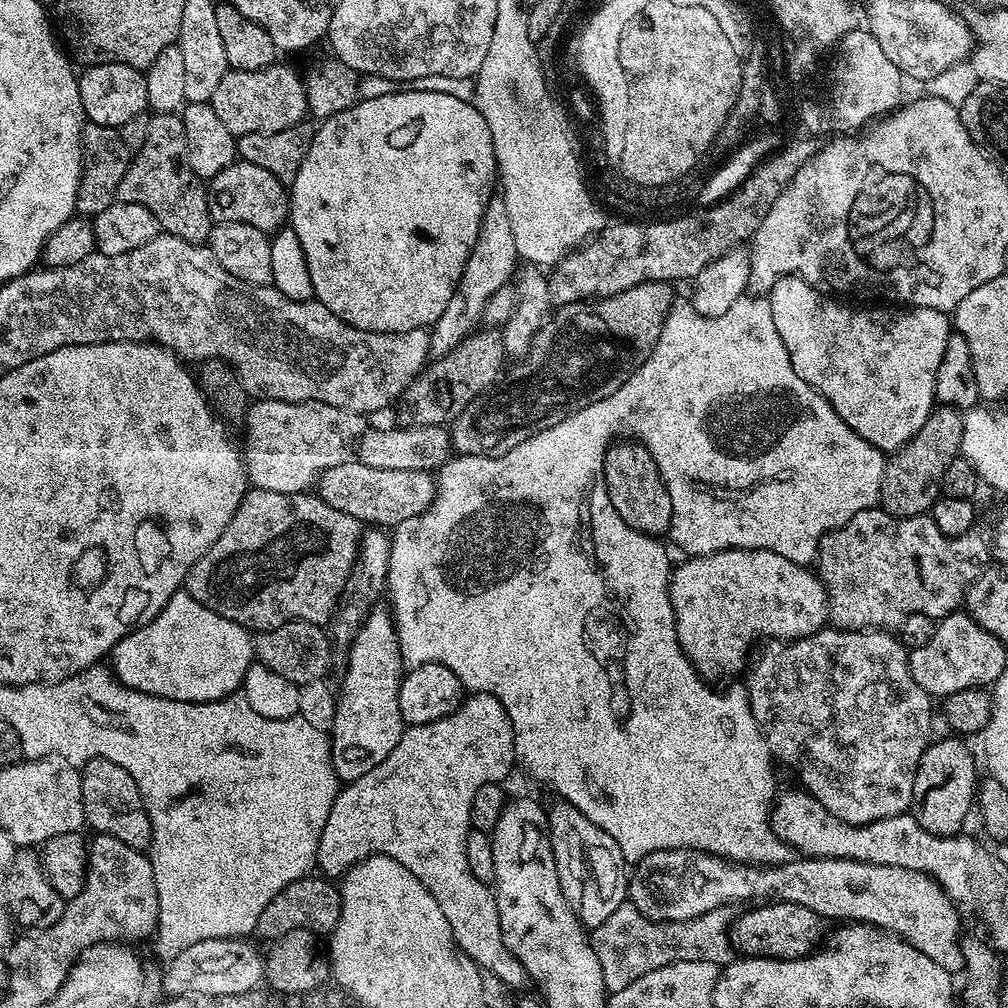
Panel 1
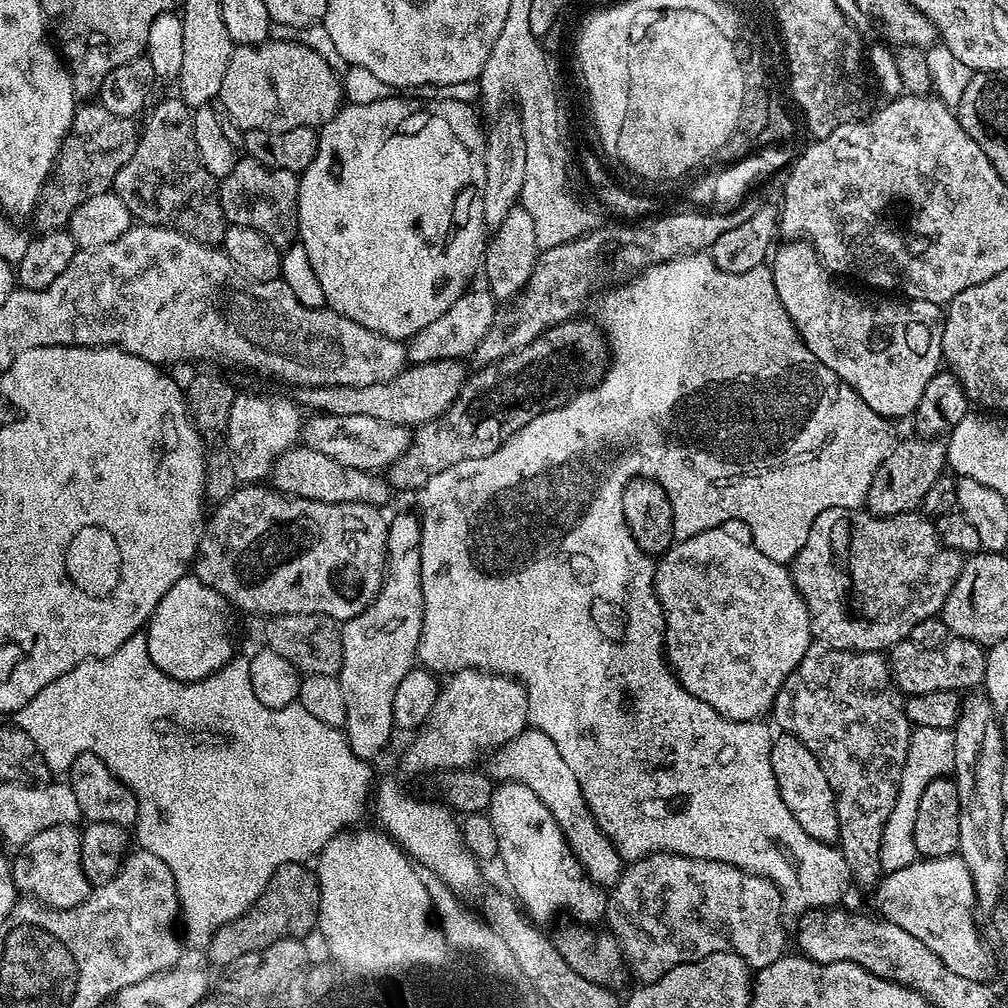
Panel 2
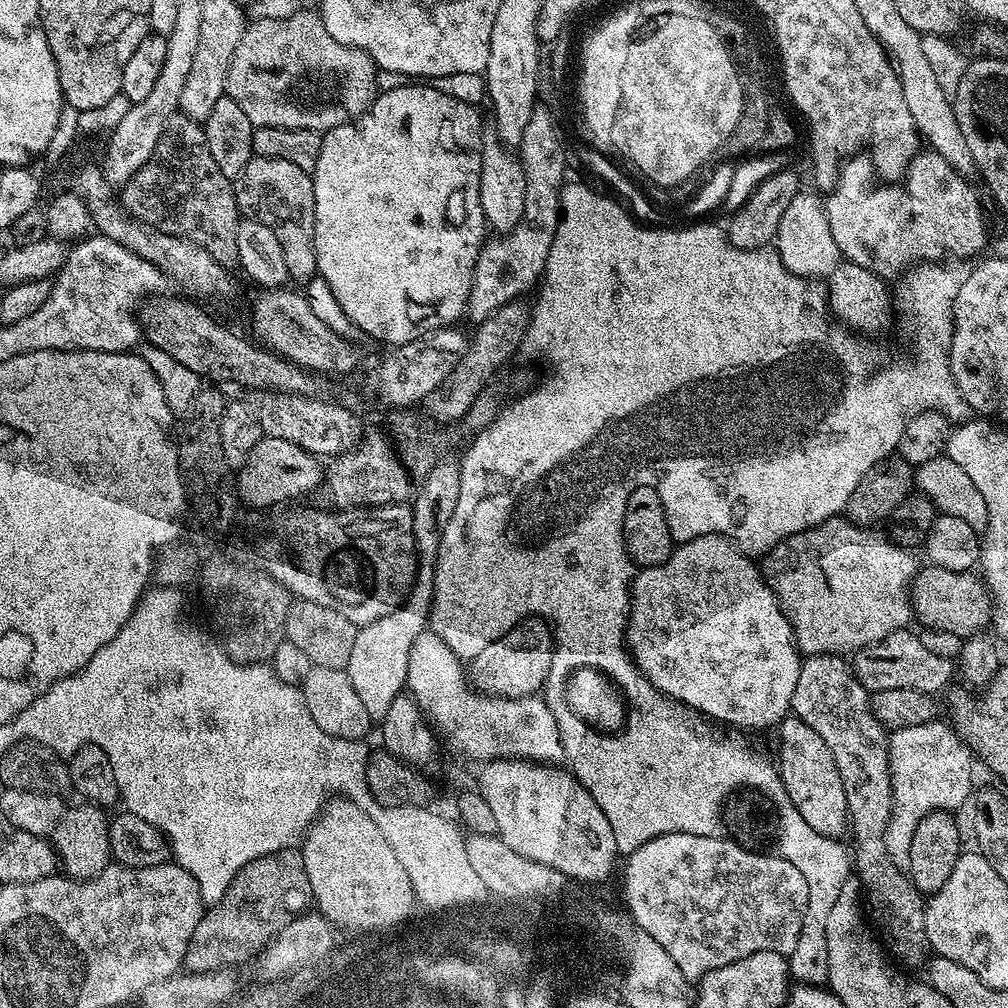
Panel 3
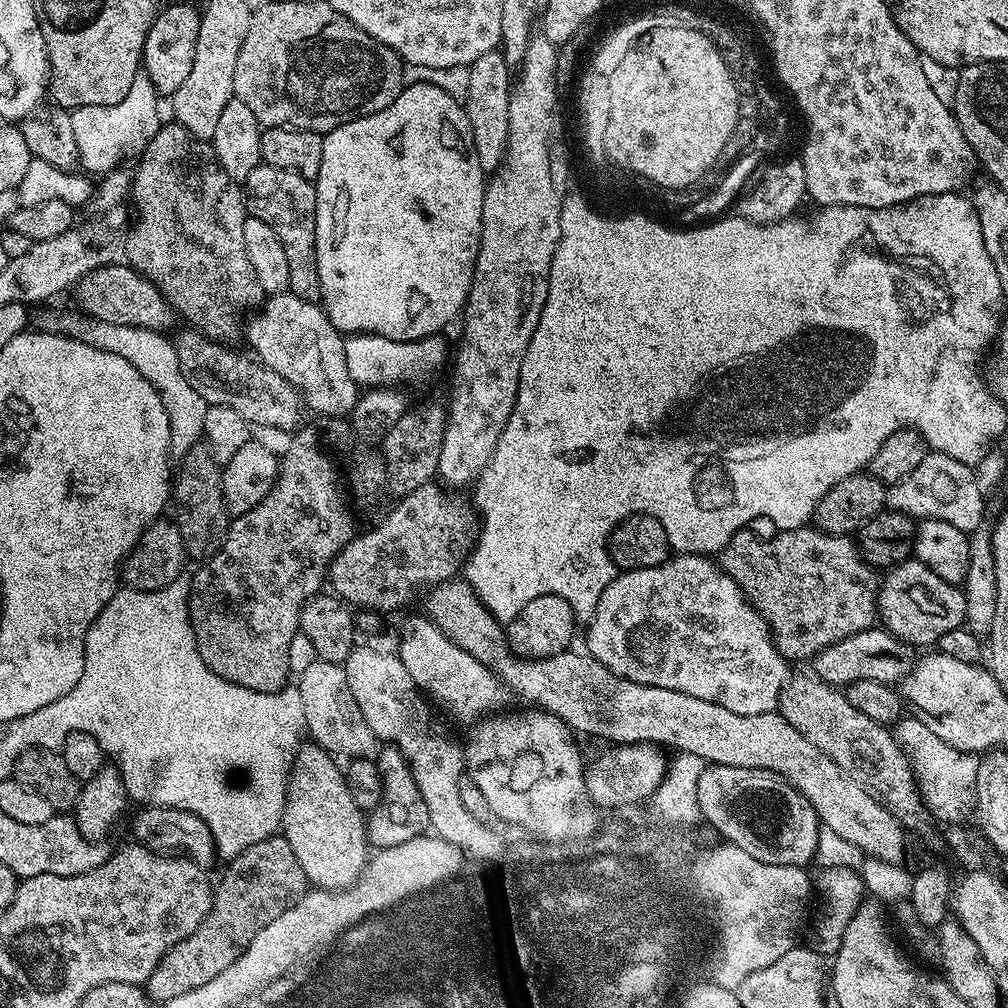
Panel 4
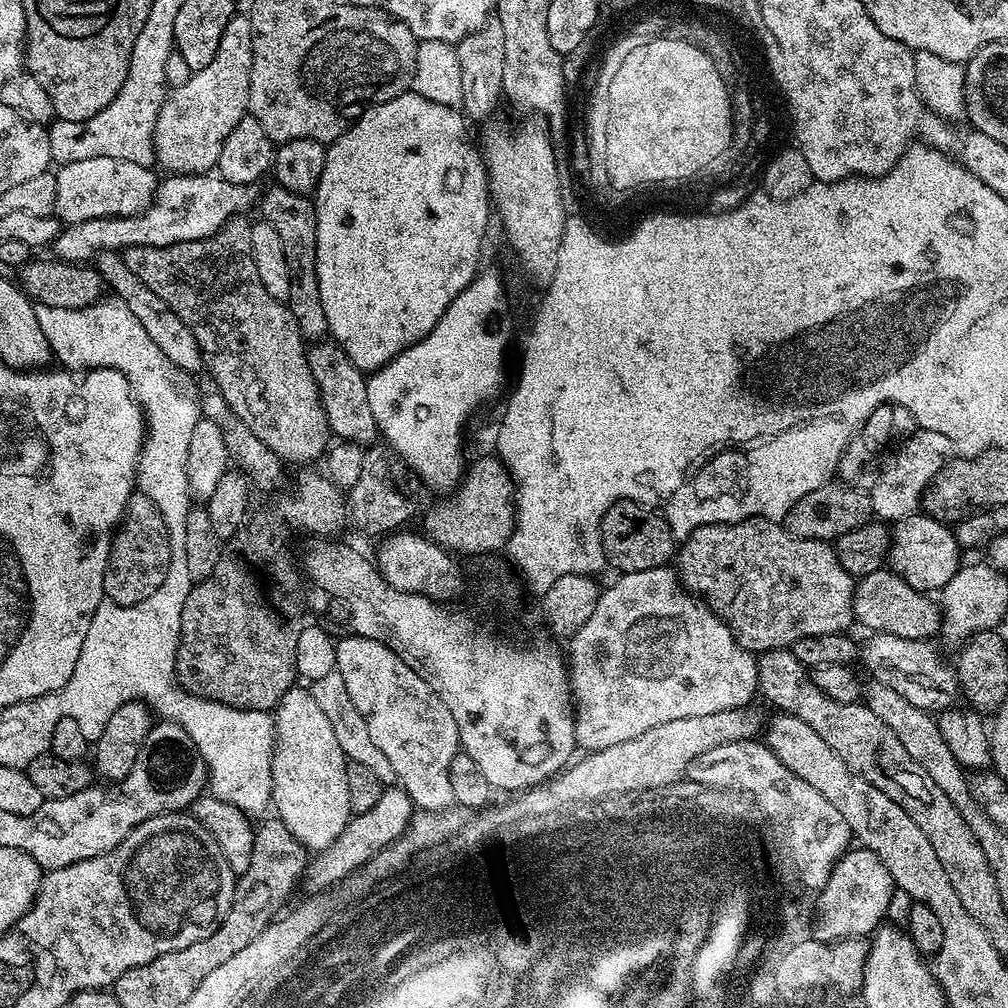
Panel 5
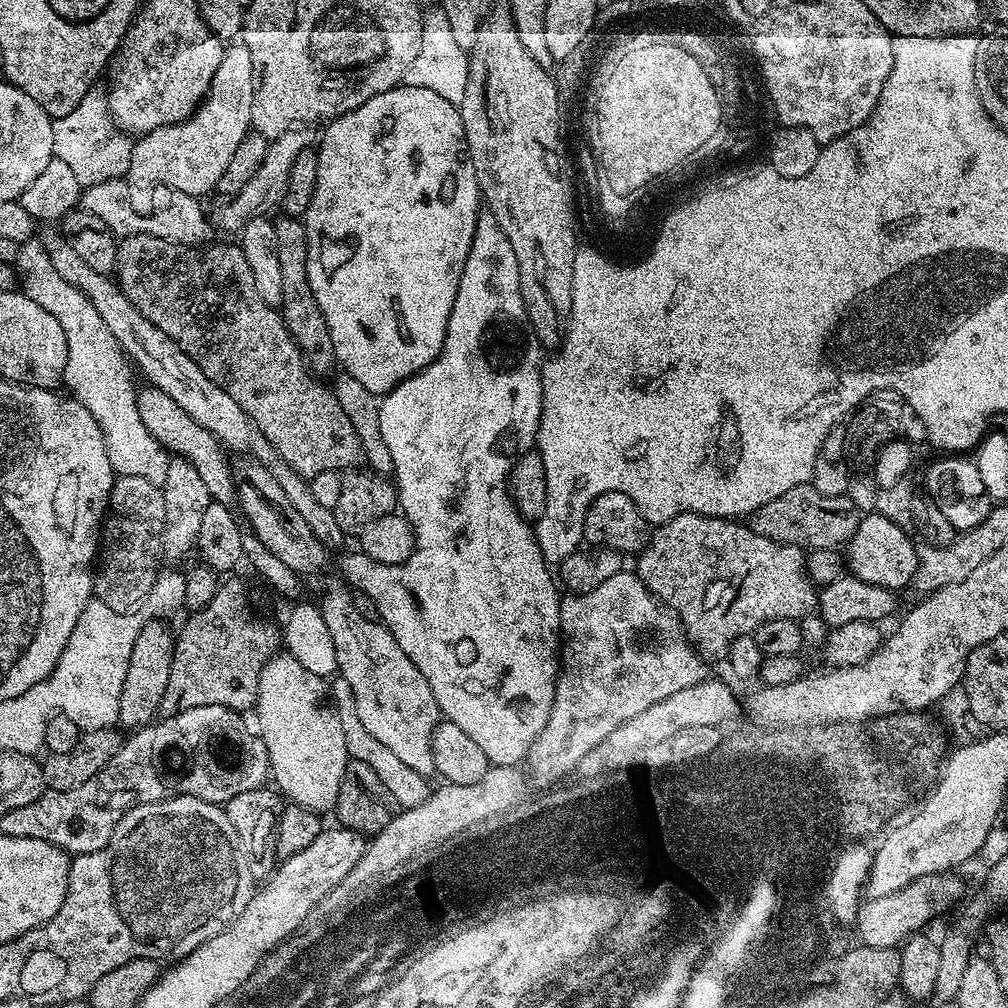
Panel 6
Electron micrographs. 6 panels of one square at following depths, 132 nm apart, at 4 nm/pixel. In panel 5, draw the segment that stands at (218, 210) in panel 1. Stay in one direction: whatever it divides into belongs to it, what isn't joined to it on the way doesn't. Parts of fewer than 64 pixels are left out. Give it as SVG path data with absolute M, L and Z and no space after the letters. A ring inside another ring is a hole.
M271 186L258 200L259 215L282 238L282 251L286 254L286 266L290 266L290 298L287 300L290 314L298 322L305 341L323 341L329 335L326 310L322 310L322 294L318 294L318 274L316 273L316 206L308 196L291 192L279 186Z

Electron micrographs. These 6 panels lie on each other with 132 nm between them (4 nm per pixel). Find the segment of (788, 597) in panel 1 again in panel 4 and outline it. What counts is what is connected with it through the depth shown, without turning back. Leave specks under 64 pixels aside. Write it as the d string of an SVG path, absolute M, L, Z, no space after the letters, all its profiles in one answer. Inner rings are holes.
M676 554L665 564L629 572L621 571L613 575L610 586L602 590L598 598L598 606L591 620L587 621L586 628L588 628L588 645L586 645L588 655L602 662L602 666L606 666L616 676L624 676L628 680L642 682L646 686L662 686L666 690L678 690L682 694L690 694L694 698L714 702L718 706L726 706L726 710L734 710L734 714L766 714L777 711L782 690L790 679L789 661L784 659L784 655L772 641L772 632L768 629L768 623L760 617L755 606L744 599L744 591L736 585L734 578L726 575L715 559L704 554Z

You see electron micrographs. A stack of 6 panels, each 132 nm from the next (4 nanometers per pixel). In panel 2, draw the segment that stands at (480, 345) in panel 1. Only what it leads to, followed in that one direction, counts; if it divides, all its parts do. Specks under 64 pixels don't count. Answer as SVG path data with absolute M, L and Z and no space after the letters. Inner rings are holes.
M435 360L434 362L426 362L425 364L412 364L405 366L401 372L394 378L390 378L390 382L374 382L374 386L334 386L333 388L296 388L294 392L294 399L297 404L303 406L305 409L311 410L316 414L323 414L325 416L349 416L350 414L362 414L362 418L378 418L378 422L390 422L394 426L402 426L409 430L415 429L421 424L430 422L434 418L440 416L448 409L449 406L456 403L460 399L460 391L464 385L465 380L468 379L470 372L469 369L464 369L465 365L459 360Z

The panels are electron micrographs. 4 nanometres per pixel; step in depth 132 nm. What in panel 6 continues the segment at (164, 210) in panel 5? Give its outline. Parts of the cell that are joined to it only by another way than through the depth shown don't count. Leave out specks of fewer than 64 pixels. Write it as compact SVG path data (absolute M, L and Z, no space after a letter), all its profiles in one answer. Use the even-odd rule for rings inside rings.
M308 126L291 128L286 130L286 134L269 143L266 158L262 158L262 166L258 166L258 174L235 196L220 202L224 204L218 205L216 209L211 209L210 219L219 231L221 228L224 232L239 233L240 229L246 226L246 222L250 222L250 218L268 216L283 205L286 186L290 186L290 170L294 170L294 162L297 161L298 154L302 154L302 150L313 147L312 130Z

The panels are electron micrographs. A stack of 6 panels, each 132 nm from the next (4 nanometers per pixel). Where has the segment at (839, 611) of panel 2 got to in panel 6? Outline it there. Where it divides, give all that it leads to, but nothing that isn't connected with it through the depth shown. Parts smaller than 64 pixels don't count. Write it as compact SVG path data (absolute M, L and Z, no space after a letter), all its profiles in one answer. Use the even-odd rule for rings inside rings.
M683 512L651 533L637 560L636 575L675 613L704 658L727 653L738 637L755 633L762 622L800 622L818 608L817 585L805 571L805 549L775 544L751 526L728 518Z

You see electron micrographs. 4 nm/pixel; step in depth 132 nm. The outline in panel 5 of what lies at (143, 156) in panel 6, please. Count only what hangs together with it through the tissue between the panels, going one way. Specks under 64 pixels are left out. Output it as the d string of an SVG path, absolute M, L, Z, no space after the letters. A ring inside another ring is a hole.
M247 15L231 16L226 22L226 30L220 39L214 58L210 58L210 66L202 66L202 70L192 72L189 80L184 80L176 89L165 95L162 106L158 110L158 122L154 126L152 151L155 163L161 164L168 174L208 174L215 169L218 154L222 154L222 142L226 142L226 134L234 130L234 126L248 112L248 95L250 94L250 70L252 69L252 22Z

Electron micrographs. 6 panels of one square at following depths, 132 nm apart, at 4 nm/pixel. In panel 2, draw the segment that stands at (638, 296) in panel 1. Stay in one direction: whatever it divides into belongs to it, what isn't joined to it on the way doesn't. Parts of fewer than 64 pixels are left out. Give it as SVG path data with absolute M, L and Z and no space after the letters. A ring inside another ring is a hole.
M573 318L546 330L530 346L522 346L522 350L514 350L514 354L506 354L506 358L498 358L490 364L477 367L465 380L460 399L448 407L443 414L430 422L419 425L411 433L412 444L386 469L386 479L393 489L400 492L412 492L424 487L434 474L442 474L442 470L450 470L463 460L486 458L486 454L494 454L498 446L502 446L526 422L538 418L538 414L554 410L572 399L585 388L592 388L608 372L610 349L608 337L604 335L595 319Z

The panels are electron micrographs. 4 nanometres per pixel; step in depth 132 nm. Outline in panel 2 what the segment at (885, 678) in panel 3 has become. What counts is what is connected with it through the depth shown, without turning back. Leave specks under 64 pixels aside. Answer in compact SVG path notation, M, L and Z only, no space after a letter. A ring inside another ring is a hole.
M949 638L943 648L922 650L914 646L912 640L903 640L896 644L886 656L888 668L892 671L892 680L901 693L908 696L929 694L931 691L972 690L984 683L986 670L986 652L981 645L972 640Z

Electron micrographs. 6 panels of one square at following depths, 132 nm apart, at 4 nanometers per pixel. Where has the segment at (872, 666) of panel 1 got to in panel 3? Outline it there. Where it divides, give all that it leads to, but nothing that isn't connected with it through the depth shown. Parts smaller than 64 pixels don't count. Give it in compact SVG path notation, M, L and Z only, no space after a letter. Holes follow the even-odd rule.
M809 656L800 665L790 712L817 732L837 763L845 787L847 823L856 843L854 876L860 881L871 923L874 928L876 923L875 931L883 947L901 965L909 964L904 966L912 969L921 963L921 967L930 956L924 918L926 900L912 885L912 877L888 852L887 830L892 808L891 760L888 757L890 732L872 712L868 689L862 686L844 656Z

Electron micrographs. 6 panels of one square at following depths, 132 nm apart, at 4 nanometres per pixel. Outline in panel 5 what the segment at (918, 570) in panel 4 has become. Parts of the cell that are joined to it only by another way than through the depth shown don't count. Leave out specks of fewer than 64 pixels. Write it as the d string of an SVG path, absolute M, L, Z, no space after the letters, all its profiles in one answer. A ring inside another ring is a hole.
M887 567L874 570L874 574L866 574L855 581L856 593L852 595L852 614L855 623L864 628L872 628L873 633L885 632L894 634L898 638L914 638L915 640L928 640L932 635L939 633L942 628L942 613L940 605L927 592L916 592L914 586L903 580L899 574Z

